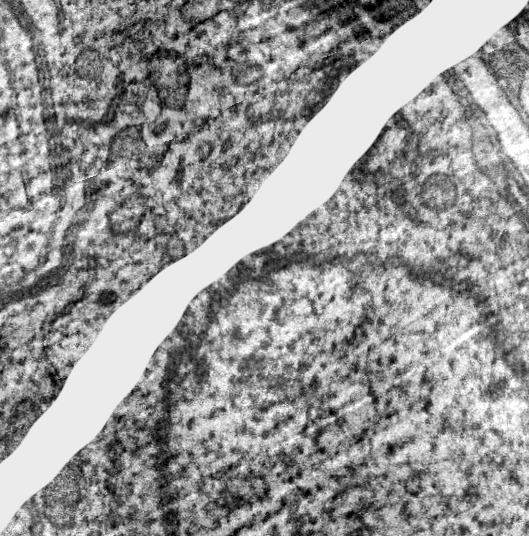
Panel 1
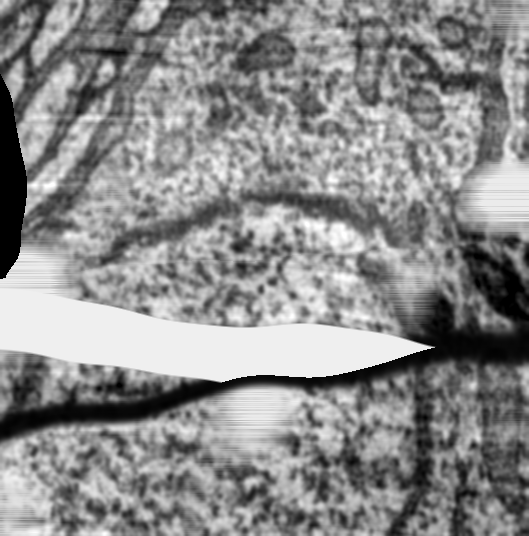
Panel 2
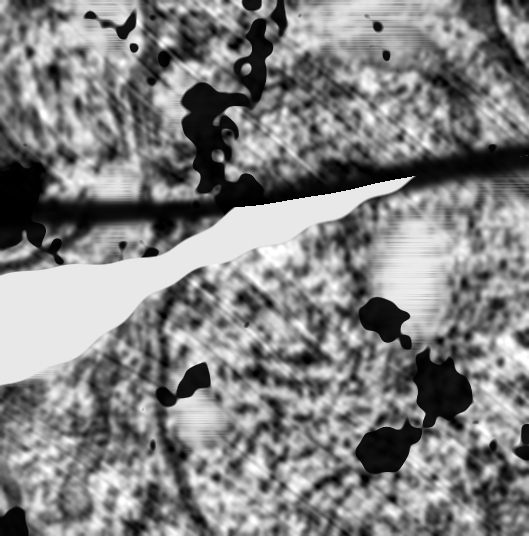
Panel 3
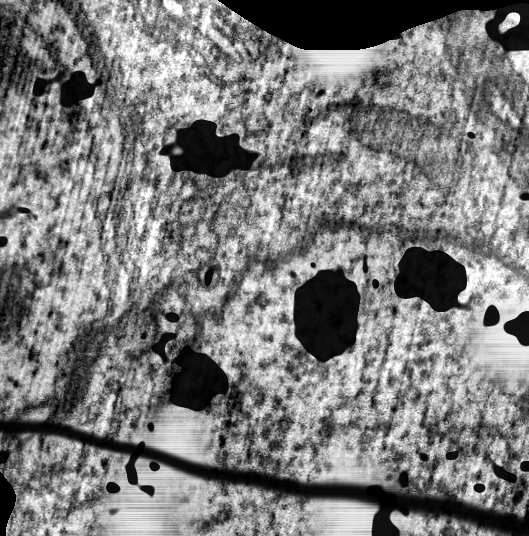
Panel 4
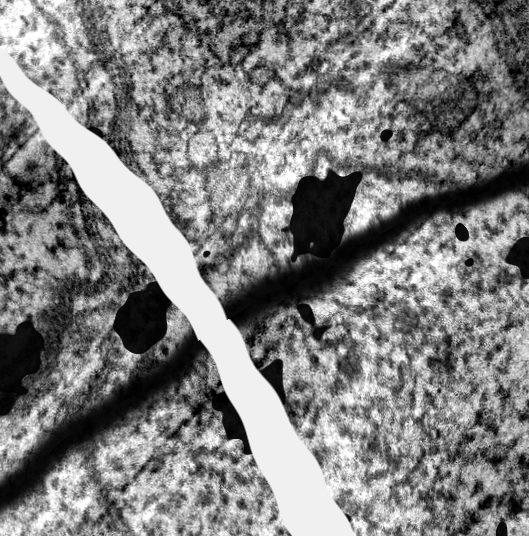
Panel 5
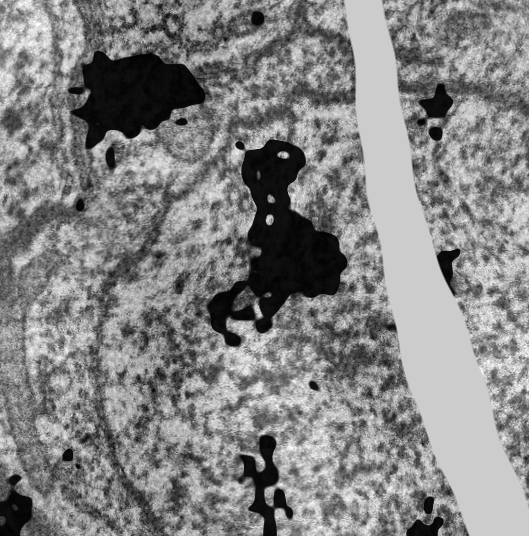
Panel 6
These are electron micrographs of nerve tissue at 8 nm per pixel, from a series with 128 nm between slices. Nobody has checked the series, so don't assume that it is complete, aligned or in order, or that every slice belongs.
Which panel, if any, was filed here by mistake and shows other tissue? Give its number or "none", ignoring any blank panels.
none

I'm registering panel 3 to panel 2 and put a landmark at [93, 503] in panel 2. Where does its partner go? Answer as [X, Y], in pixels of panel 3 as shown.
[505, 501]

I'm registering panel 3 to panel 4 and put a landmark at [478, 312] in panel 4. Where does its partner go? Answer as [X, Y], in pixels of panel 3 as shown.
[495, 223]

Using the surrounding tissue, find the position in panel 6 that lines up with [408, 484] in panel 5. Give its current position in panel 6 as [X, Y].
[404, 455]

